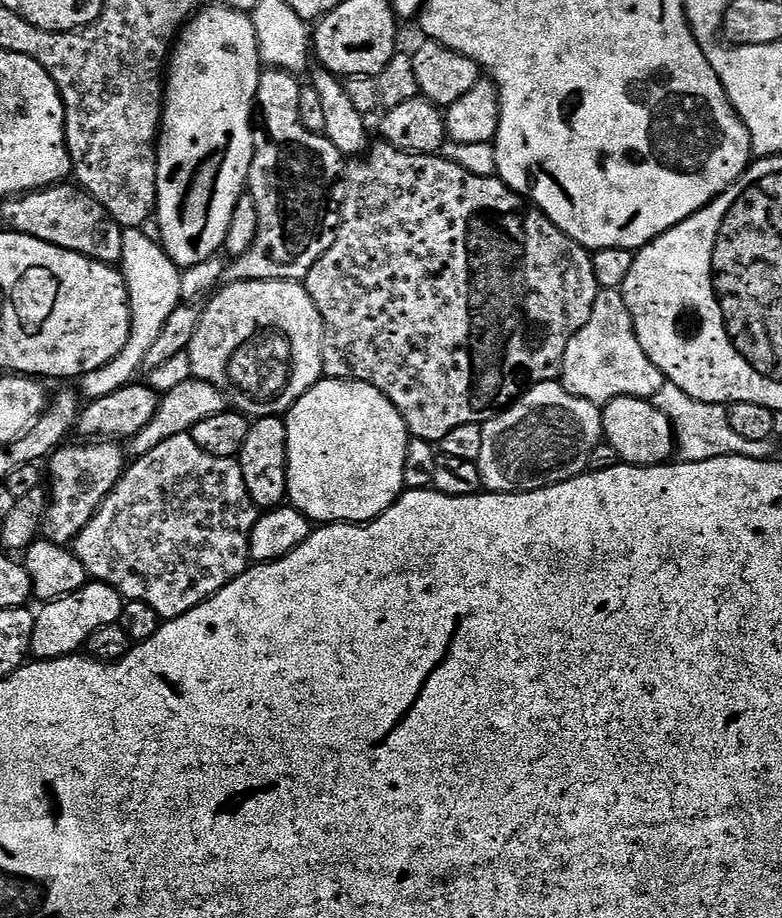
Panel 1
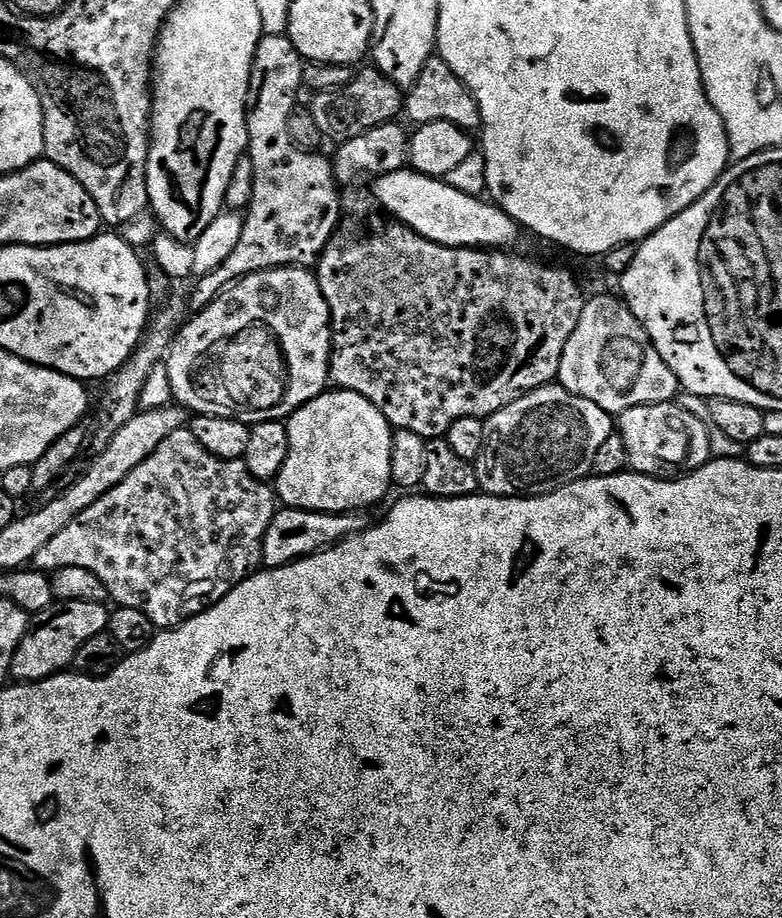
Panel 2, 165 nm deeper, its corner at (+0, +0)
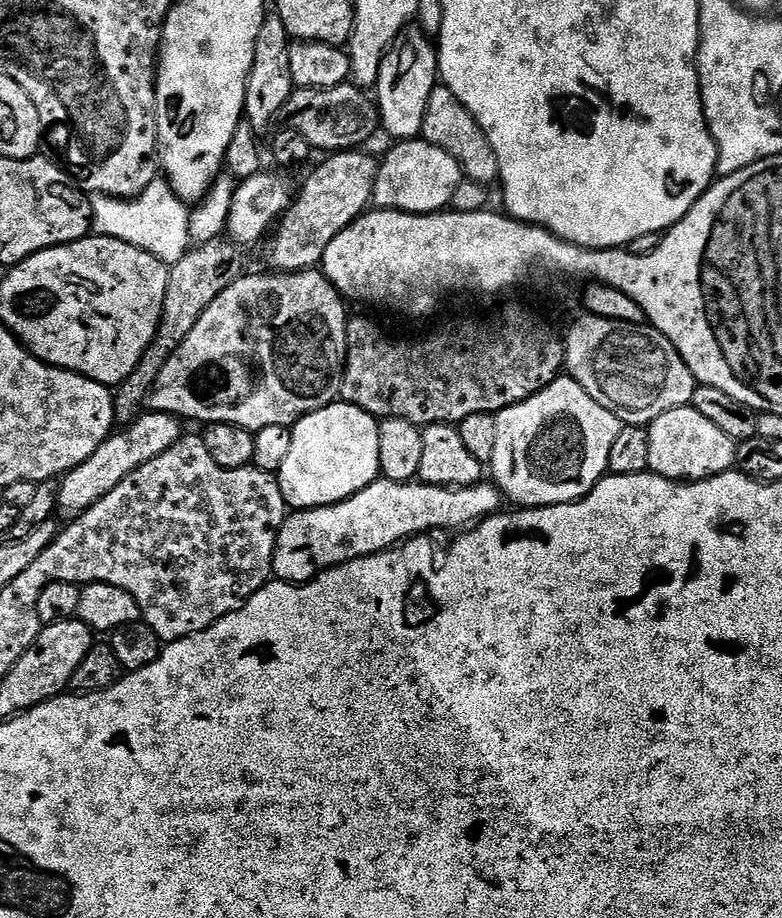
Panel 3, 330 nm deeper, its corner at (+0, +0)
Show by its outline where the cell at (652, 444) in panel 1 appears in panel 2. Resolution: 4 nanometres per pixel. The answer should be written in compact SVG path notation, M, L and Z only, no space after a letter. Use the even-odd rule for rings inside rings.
M676 402L634 406L630 410L619 413L618 434L622 438L622 442L626 442L629 469L640 473L642 476L679 478L687 472L697 472L701 466L707 464L714 456L709 425L681 408L679 403Z

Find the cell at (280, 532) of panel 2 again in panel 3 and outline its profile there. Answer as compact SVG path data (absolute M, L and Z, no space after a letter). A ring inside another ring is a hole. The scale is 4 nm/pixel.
M377 478L358 494L337 504L293 511L276 539L272 575L286 584L307 584L328 568L375 552L386 552L413 536L431 533L431 528L467 529L501 508L500 491L491 482L470 488L439 488L433 484L399 484Z

